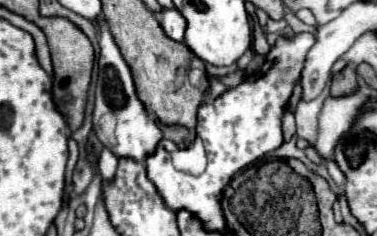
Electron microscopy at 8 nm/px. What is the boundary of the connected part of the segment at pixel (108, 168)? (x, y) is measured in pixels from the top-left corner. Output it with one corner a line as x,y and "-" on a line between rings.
105,148
103,152
101,152
101,156
99,156
99,174
101,174
101,178
105,180
105,182
111,182
113,180
113,176
115,176
115,170
117,170
117,158

